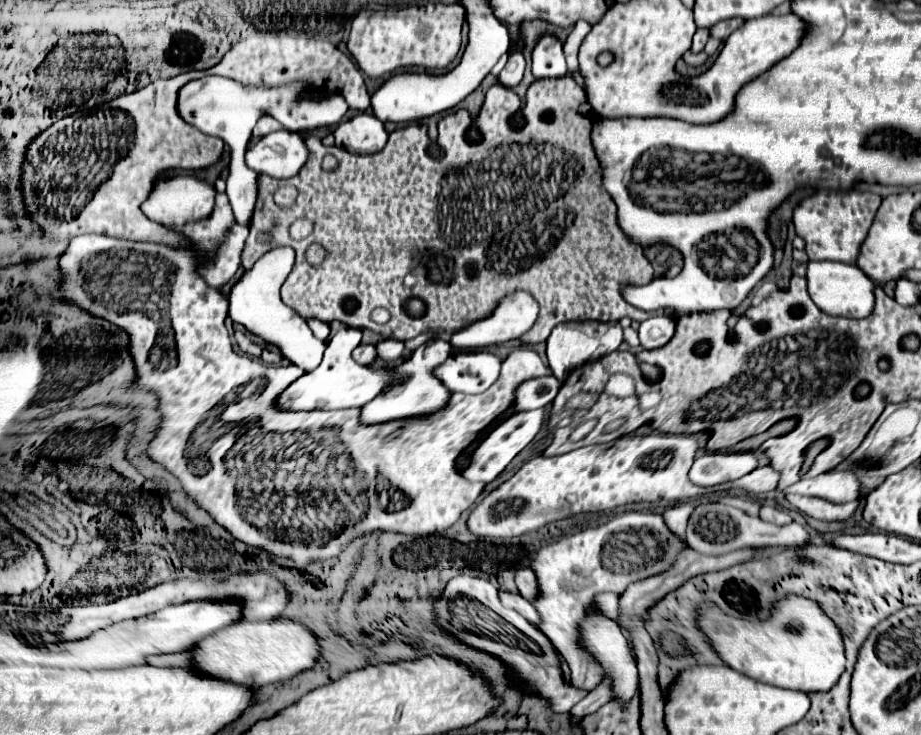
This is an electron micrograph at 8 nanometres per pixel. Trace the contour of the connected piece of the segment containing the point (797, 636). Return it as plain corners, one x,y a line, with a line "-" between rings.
787,597
775,605
771,619
753,623
739,621
719,613
713,605
705,605
699,619
701,629
709,637
721,659
735,671
775,687
809,691
827,691
835,685
845,669
845,653
841,633
831,619
809,599

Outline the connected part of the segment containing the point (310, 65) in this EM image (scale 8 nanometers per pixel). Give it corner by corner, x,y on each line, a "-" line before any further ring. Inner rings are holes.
285,29
257,32
237,43
207,75
223,75
248,85
277,86
291,81
311,81
315,89
325,93
341,93
351,109
369,109
369,93
363,81
363,73
355,69
355,63
339,51
327,37
313,37
304,31

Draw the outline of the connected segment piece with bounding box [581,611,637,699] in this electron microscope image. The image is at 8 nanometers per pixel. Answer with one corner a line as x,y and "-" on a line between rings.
591,611
591,615
585,617
585,625
581,629
581,641
583,645
601,661
603,665
603,671
605,675
611,675
613,677
613,687
615,687
615,699
629,699
635,695
635,689
637,689
637,665
629,653
629,647
627,647
627,641
619,629
617,623
601,617
601,615
595,615

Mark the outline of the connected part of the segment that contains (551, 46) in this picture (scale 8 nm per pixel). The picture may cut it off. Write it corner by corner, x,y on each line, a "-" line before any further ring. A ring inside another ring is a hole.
541,35
531,59
535,79
559,79
565,75
563,43
555,35

